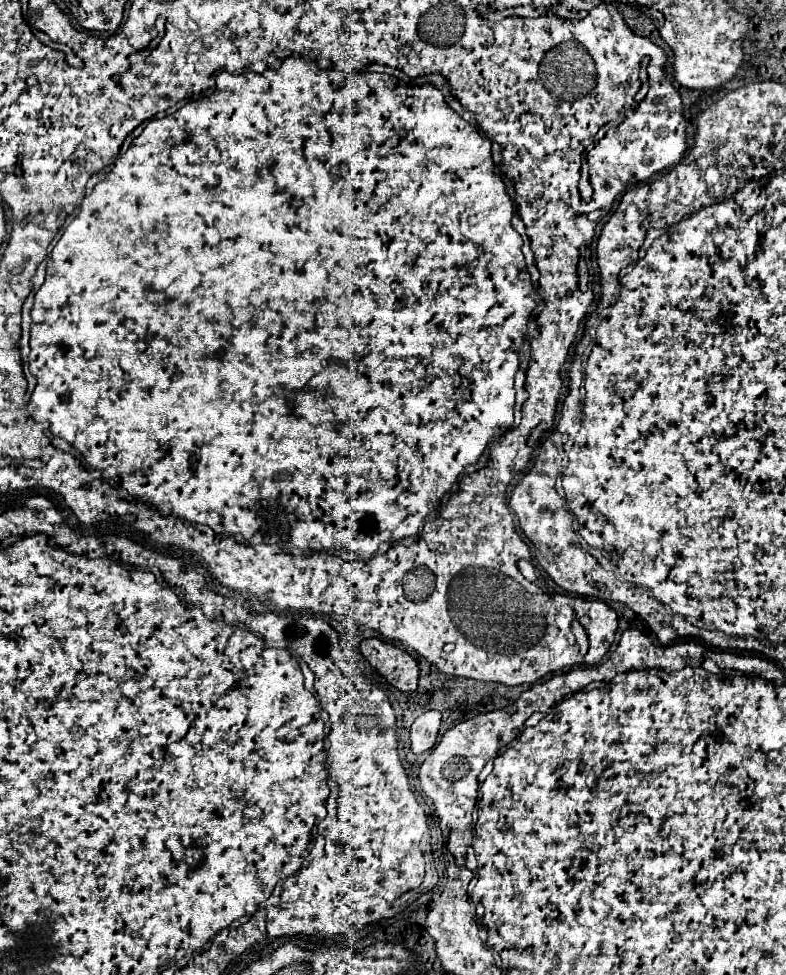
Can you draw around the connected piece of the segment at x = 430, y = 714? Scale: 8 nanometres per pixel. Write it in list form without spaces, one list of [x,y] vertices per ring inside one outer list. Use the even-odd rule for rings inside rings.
[[[427,711],[421,717],[417,717],[415,723],[411,725],[411,751],[417,755],[429,751],[437,741],[439,725],[441,725],[439,711]]]

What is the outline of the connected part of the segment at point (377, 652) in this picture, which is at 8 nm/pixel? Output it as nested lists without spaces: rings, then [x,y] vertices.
[[[363,639],[361,641],[363,657],[399,691],[415,691],[419,679],[417,661],[401,651],[399,647],[385,643],[383,639]]]

